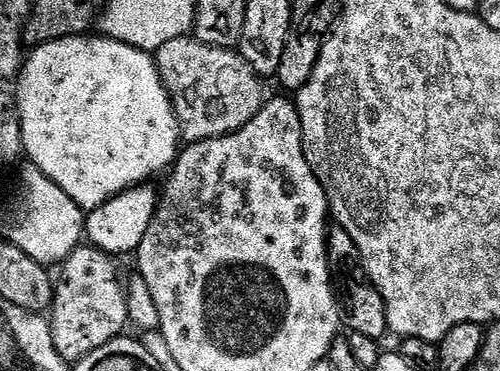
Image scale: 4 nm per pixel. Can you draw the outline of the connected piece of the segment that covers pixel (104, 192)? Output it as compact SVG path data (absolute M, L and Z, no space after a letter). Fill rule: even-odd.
M76 36L73 38L52 38L40 41L38 43L40 46L32 54L30 51L26 55L25 61L17 75L17 83L19 82L17 113L26 157L31 157L28 158L30 165L37 167L49 180L53 180L53 184L57 184L57 188L61 188L61 192L65 192L65 196L69 196L69 200L73 200L73 204L77 204L79 209L84 212L96 210L99 206L106 204L110 198L117 196L123 190L128 190L131 186L146 183L148 180L151 180L154 174L161 173L163 169L164 173L174 163L181 149L181 139L175 120L175 113L171 108L171 101L163 88L159 70L155 67L154 57L148 51L138 50L129 44L121 44L112 38L91 37Z

